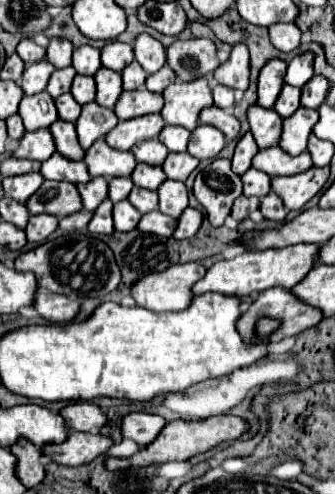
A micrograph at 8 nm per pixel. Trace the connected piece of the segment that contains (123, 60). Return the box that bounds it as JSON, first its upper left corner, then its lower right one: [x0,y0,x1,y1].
[101,41,133,73]

